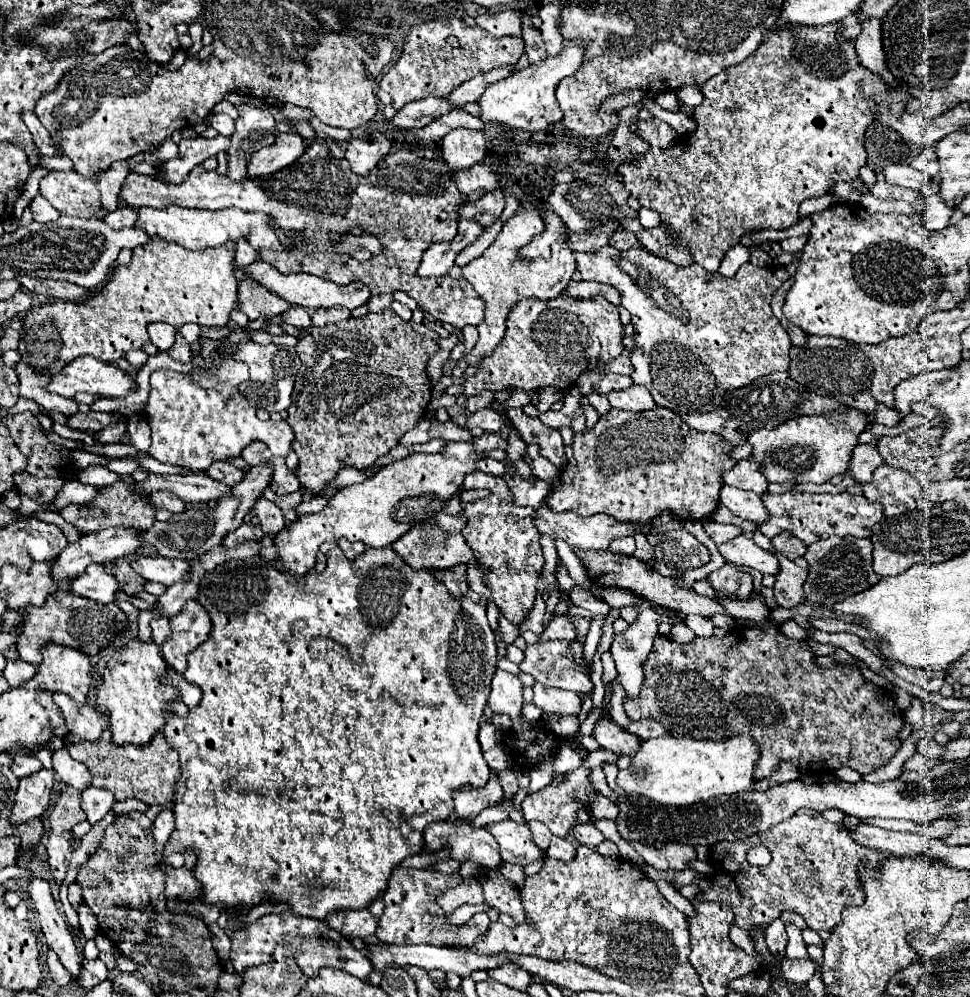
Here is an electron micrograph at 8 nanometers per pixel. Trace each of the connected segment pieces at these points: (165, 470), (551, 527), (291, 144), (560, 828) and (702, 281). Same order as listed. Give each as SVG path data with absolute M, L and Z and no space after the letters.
M134 457L140 464L140 466L147 472L158 473L158 474L176 474L176 475L186 475L189 472L185 469L171 465L169 463L160 463L152 457Z
M544 503L536 509L536 515L534 515L534 525L540 533L552 537L552 539L562 539L566 541L570 547L582 547L584 551L588 549L608 549L610 541L612 539L618 539L618 537L626 537L626 535L632 535L634 531L640 531L640 529L634 529L632 525L626 525L626 523L620 523L604 513L596 513L596 515L590 515L590 517L582 517L582 515L576 515L576 513L570 513L570 511L554 511L550 509L550 505Z
M278 133L278 139L274 145L264 147L256 153L252 153L248 165L246 165L246 179L258 179L268 177L282 167L288 167L294 163L302 151L304 151L304 139L296 133Z
M603 748L591 752L590 755L588 755L588 761L586 761L584 765L580 765L578 769L568 771L568 773L566 773L566 779L564 779L562 783L558 783L558 785L548 785L548 787L544 787L540 793L528 795L528 797L522 801L524 819L526 819L528 823L534 821L534 819L536 819L536 821L542 821L554 835L564 837L564 835L574 827L574 823L576 823L576 811L578 811L576 801L580 799L580 801L584 801L584 803L588 805L588 803L590 803L588 795L590 795L590 793L596 793L594 787L592 787L592 785L588 783L588 779L586 779L586 777L588 777L588 769L590 769L590 767L596 767L596 765L602 765L604 761L616 763L616 759L618 759L618 755L614 755L611 751Z
M602 247L600 255L574 255L577 270L582 273L584 281L598 281L618 289L620 303L630 311L634 327L636 349L632 351L630 361L636 371L632 373L632 381L650 389L658 407L668 407L682 415L708 413L722 405L724 393L748 385L774 371L788 371L790 341L780 321L772 315L770 299L786 279L794 277L792 267L790 271L786 267L774 267L774 271L770 271L766 267L746 263L734 277L726 279L720 273L704 271L698 265L678 267L642 247L628 249L626 253L616 251L614 247Z

